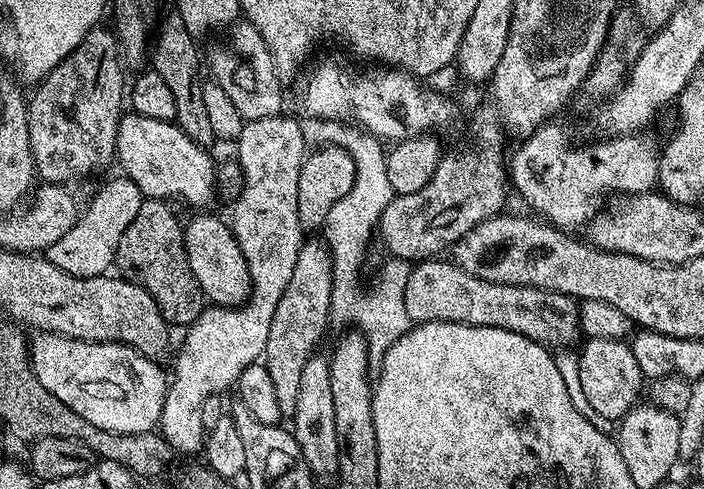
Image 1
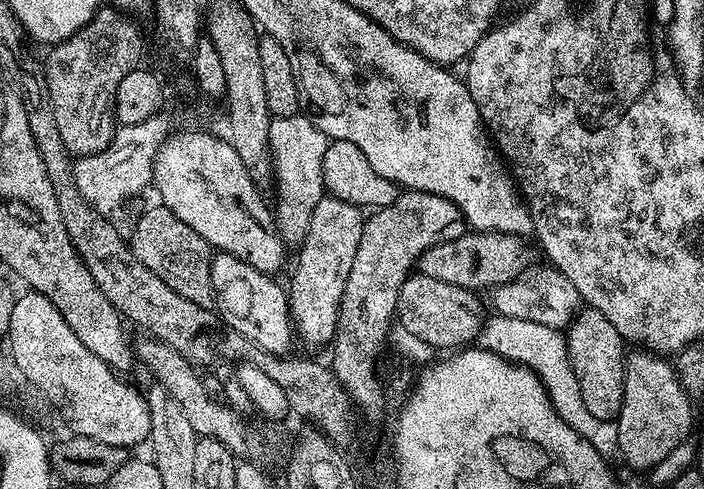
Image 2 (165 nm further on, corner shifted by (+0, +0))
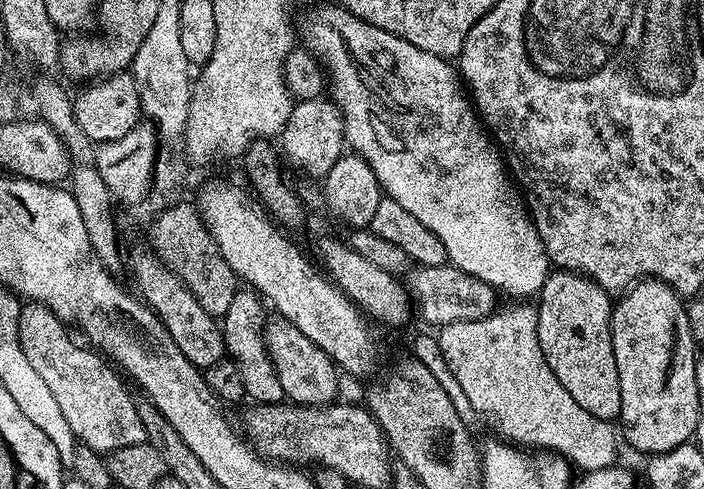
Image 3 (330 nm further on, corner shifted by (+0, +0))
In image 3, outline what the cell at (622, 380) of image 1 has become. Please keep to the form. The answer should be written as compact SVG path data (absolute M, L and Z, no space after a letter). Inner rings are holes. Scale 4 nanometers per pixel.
M552 270L540 287L539 300L540 304L535 305L538 342L550 370L554 370L554 378L566 386L570 398L574 398L586 414L615 421L622 410L622 386L618 386L618 362L614 362L613 297L589 276Z

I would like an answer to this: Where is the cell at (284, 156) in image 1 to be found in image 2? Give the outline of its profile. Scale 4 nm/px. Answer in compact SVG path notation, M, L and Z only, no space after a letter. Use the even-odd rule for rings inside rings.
M304 114L275 117L268 135L268 154L270 172L276 176L276 204L274 203L274 219L276 231L280 239L288 246L299 246L306 238L306 230L310 230L310 214L314 214L314 206L326 194L322 178L322 158L326 158L329 146L328 135L318 126L314 126L311 118Z

